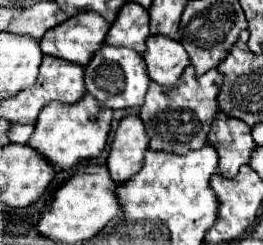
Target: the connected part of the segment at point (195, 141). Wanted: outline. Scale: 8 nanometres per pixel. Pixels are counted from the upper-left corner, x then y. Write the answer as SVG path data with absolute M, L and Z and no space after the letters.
M193 66L185 68L185 72L181 74L181 78L175 86L159 86L155 82L149 82L149 90L145 94L145 102L143 102L141 114L139 114L145 122L147 134L151 138L149 148L151 150L167 150L167 152L173 152L173 154L187 154L189 150L201 148L207 142L211 122L213 122L215 112L217 112L217 94L219 94L221 86L223 86L223 74L219 74L217 68L205 72L203 76L197 76Z

